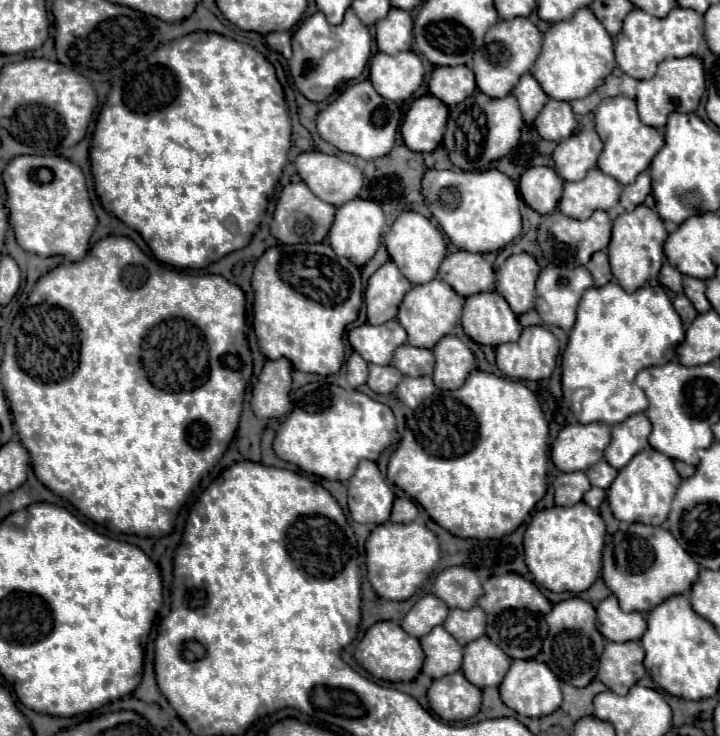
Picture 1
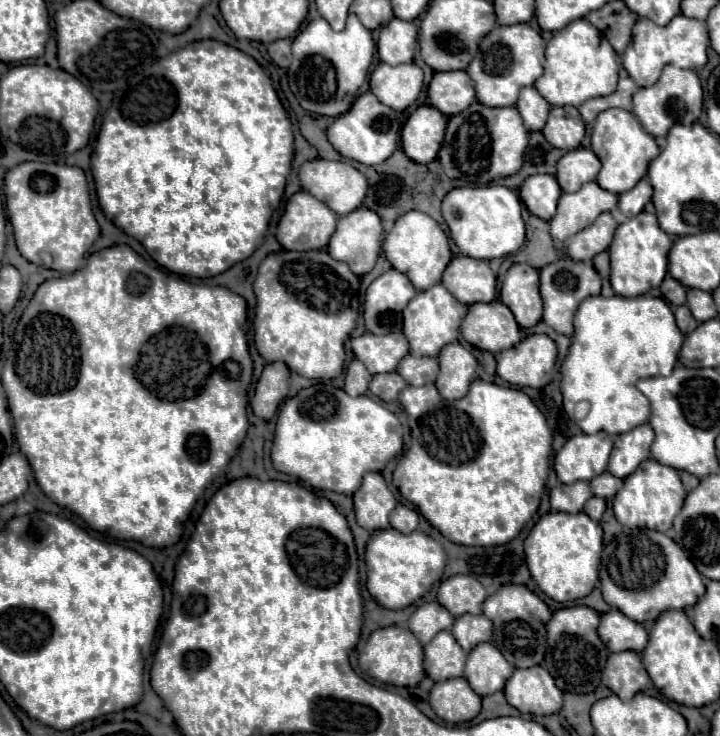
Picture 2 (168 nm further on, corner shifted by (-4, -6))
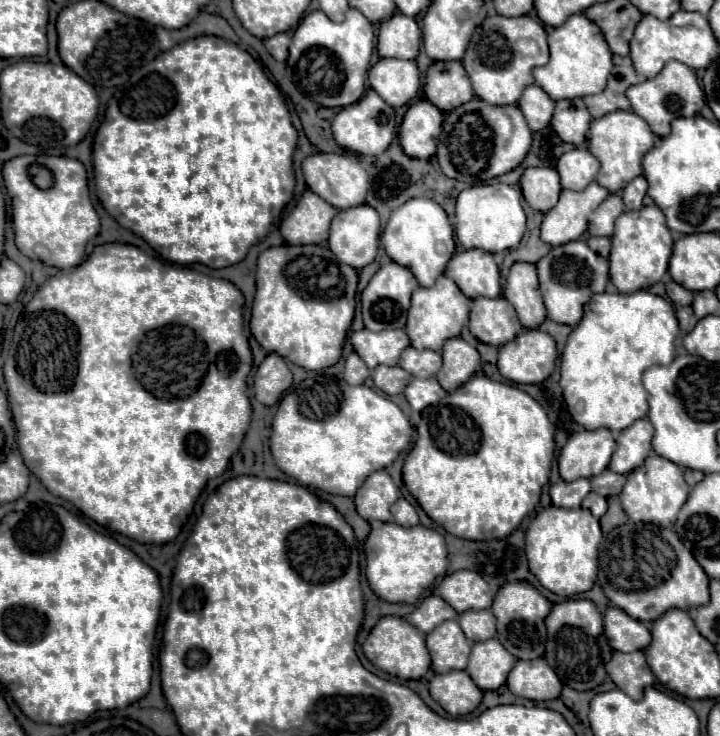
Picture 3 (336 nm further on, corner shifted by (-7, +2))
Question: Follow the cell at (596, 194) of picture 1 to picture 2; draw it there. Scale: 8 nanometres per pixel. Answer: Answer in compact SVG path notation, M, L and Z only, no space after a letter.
M597 182L583 184L581 190L561 194L557 214L549 220L549 230L555 242L565 242L569 236L581 232L593 220L617 208L617 194L603 190Z

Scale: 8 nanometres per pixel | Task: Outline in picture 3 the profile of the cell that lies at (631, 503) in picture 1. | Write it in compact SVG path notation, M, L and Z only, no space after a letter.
M648 456L648 460L644 460L640 468L628 474L626 486L620 492L620 502L630 520L658 524L666 528L676 522L676 516L684 500L688 498L688 492L690 492L690 486L684 482L680 466L676 466L674 462L662 456Z

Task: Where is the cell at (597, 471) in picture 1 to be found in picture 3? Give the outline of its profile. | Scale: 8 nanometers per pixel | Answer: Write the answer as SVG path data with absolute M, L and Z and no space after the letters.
M604 470L600 476L594 476L592 480L592 490L604 498L608 496L618 496L626 484L626 476L616 474L612 470Z

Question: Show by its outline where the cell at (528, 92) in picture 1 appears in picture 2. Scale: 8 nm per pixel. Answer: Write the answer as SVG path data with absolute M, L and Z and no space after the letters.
M529 86L521 90L521 96L517 100L517 110L521 112L521 118L525 122L525 128L529 132L533 130L541 130L545 126L547 114L551 110L549 102L537 92L537 88Z

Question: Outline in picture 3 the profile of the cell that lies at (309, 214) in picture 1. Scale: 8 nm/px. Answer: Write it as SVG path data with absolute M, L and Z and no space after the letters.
M306 190L290 216L282 220L280 234L284 236L286 244L322 244L328 240L334 214L336 208L314 192Z

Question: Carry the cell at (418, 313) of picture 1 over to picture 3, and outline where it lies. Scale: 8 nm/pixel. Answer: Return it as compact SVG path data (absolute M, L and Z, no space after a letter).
M440 276L432 288L416 288L412 294L412 306L408 310L406 334L414 348L428 348L434 352L442 352L446 340L460 336L464 324L468 324L470 312L470 298L466 298L460 288L456 288L454 280Z

